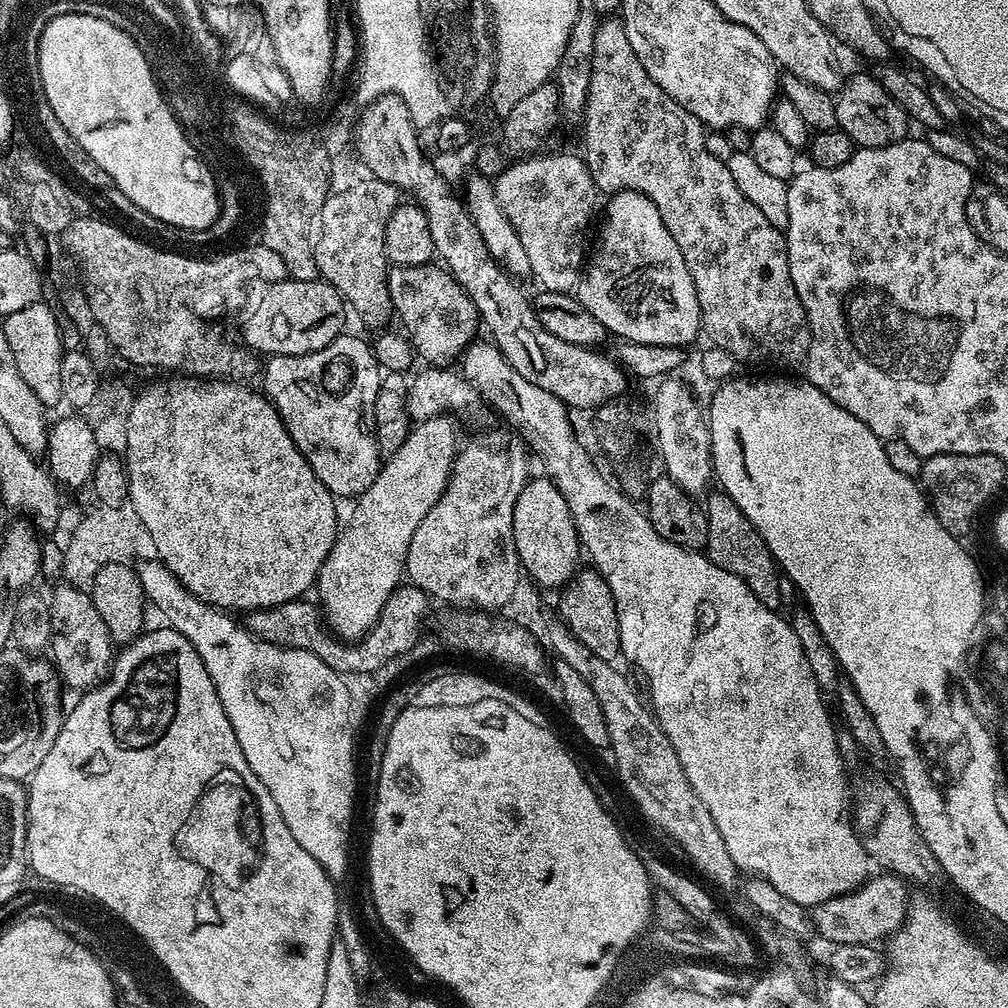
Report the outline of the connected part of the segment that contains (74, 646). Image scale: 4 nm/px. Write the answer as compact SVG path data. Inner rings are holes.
M67 582L61 585L61 588L50 596L52 614L50 653L52 652L52 660L56 663L55 675L65 689L66 687L80 688L79 690L95 688L107 677L112 666L114 659L112 633L108 631L106 622L98 614L92 597L87 591L73 588Z

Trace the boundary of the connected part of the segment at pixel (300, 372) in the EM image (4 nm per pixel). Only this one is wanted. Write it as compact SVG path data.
M341 334L325 348L301 356L273 356L264 368L262 391L275 404L294 446L310 462L314 474L337 498L358 498L378 478L382 457L376 445L374 398L382 379L382 367L373 352L373 345L356 336Z

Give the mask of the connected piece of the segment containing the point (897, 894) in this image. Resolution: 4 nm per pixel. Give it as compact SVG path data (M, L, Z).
M887 870L881 873L881 876L869 875L853 892L811 905L810 915L815 935L819 939L829 940L831 944L875 945L876 940L887 941L892 932L906 919L906 913L910 908L909 885L901 877Z

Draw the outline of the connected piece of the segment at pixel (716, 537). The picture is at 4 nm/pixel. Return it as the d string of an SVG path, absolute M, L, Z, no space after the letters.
M722 490L715 491L709 491L706 496L706 499L708 498L708 504L706 503L708 559L722 566L722 570L730 570L730 574L742 578L742 582L746 582L746 586L754 590L754 598L758 598L758 602L762 602L767 608L779 609L782 576L778 571L776 560L770 554L766 542L762 542L758 530L754 530L750 518L746 518L746 514L738 510L734 498L730 498Z

